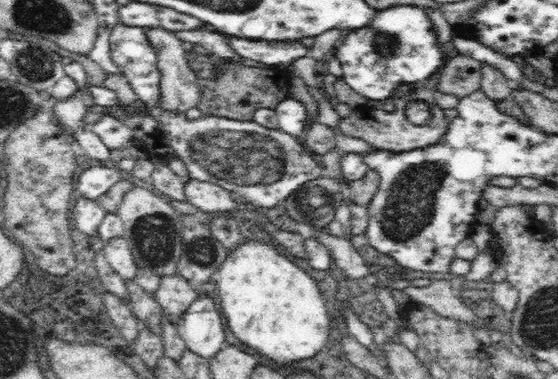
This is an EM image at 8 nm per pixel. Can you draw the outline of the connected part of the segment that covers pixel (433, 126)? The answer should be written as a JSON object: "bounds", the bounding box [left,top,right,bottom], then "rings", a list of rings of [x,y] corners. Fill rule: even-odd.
{"bounds":[338,68,450,153],"rings":[[[442,68],[438,72],[434,72],[427,80],[420,81],[417,85],[411,85],[410,92],[406,92],[402,98],[392,100],[395,105],[394,112],[385,112],[382,109],[373,108],[355,109],[352,112],[352,116],[346,116],[346,118],[342,118],[339,121],[338,127],[342,131],[342,134],[344,136],[362,139],[368,145],[374,147],[374,149],[396,153],[406,152],[416,148],[426,148],[432,146],[432,144],[436,144],[448,132],[448,124],[450,124],[450,119],[444,115],[444,110],[440,109],[434,102],[436,96],[440,94],[436,88],[436,83],[440,78],[441,72]],[[414,100],[423,100],[430,105],[432,120],[426,126],[414,126],[406,120],[405,111],[408,102],[414,102]]]}

